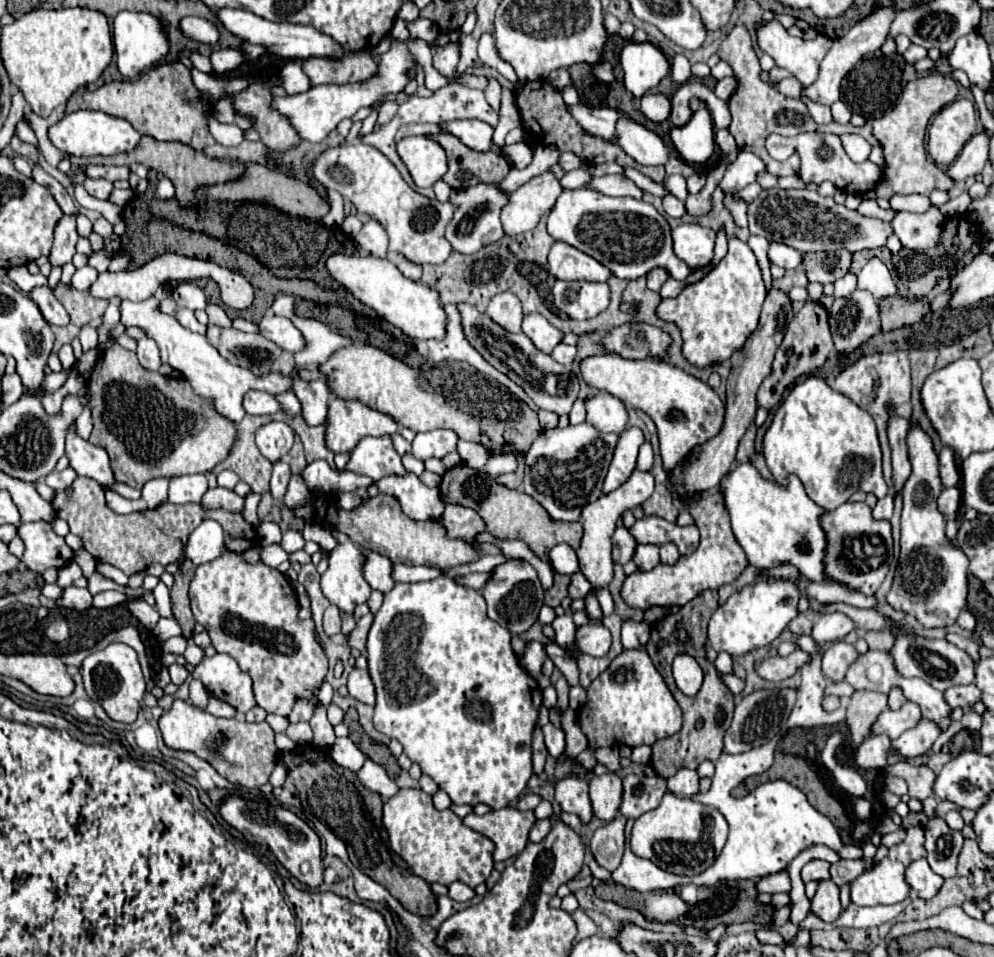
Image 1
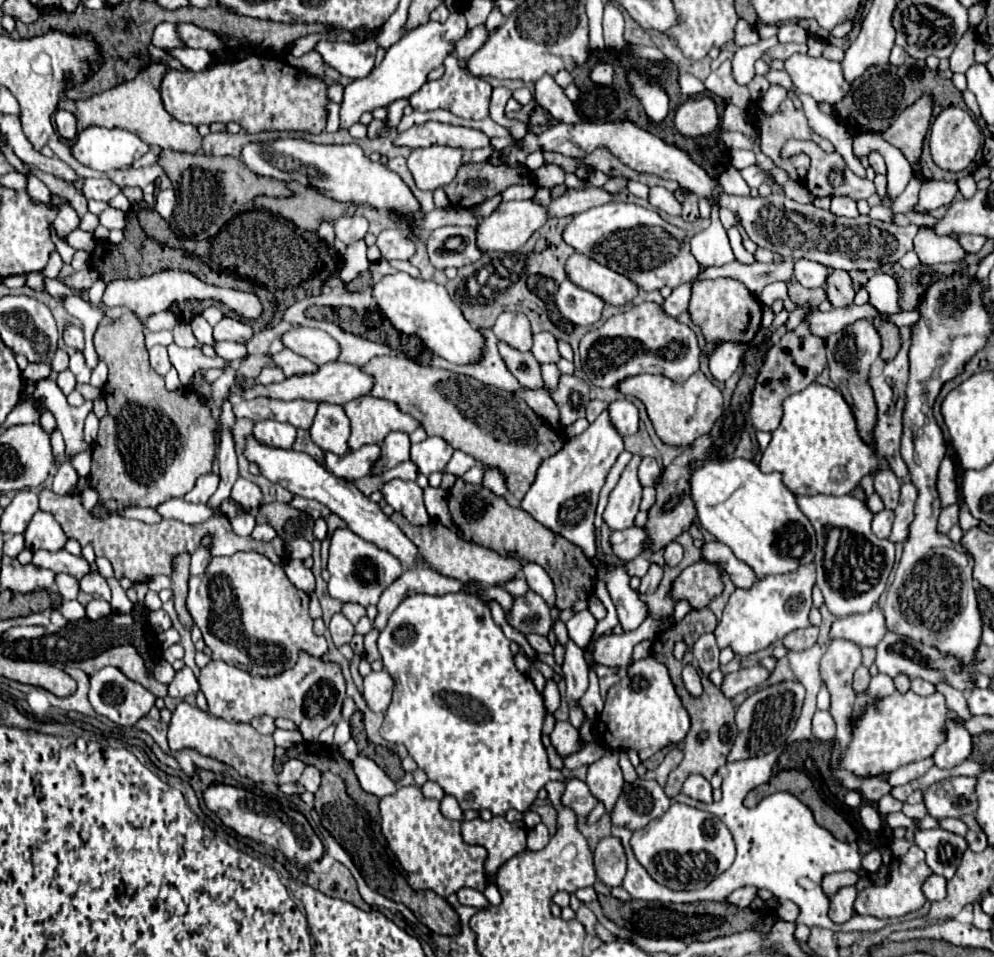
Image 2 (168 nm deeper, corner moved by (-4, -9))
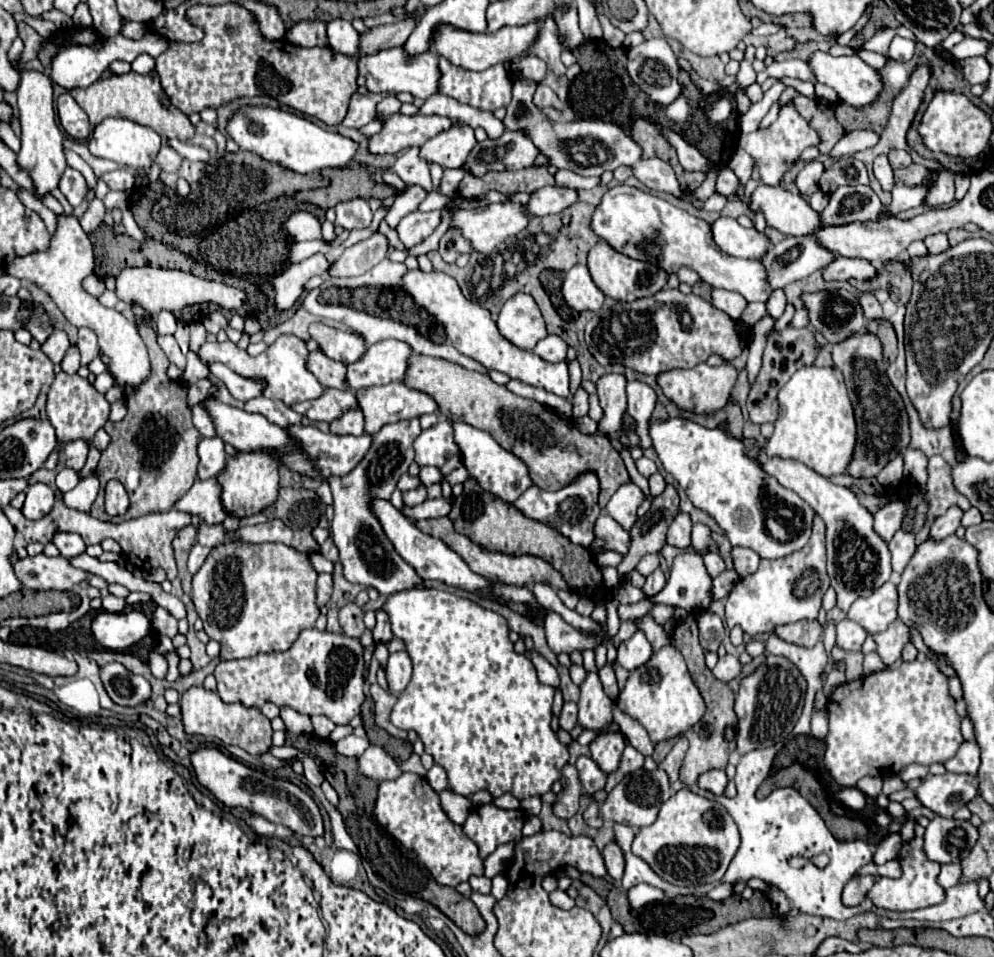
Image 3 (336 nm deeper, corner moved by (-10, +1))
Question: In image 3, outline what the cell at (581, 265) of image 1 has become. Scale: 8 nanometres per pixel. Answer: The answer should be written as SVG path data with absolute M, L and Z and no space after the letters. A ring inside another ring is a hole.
M599 240L587 256L587 268L591 272L593 282L597 284L597 288L615 300L621 302L633 302L637 298L645 298L651 294L657 294L665 282L667 282L667 272L659 270L659 266L651 266L649 262L639 262L639 260L631 260L619 252L615 252L611 246L607 246L607 242Z

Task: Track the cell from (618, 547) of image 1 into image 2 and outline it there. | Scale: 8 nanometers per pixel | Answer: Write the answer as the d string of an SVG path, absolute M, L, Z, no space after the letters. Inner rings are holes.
M637 556L635 560L627 562L627 570L629 570L629 576L639 576L639 578L643 578L643 576L647 574L647 570L649 570L649 560L647 560L647 556Z

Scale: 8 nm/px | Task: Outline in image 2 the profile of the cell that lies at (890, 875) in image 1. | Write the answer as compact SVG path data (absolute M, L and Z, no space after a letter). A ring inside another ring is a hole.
M913 844L905 856L891 860L889 870L891 870L891 878L885 886L869 886L859 892L859 896L855 900L857 914L867 914L867 916L875 916L875 918L899 918L899 916L919 910L925 904L927 898L925 898L921 886L929 878L931 868L925 864L925 852L921 852L921 848L917 848Z

